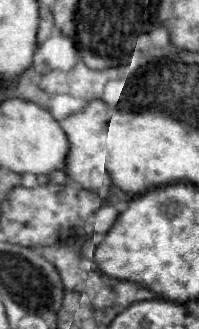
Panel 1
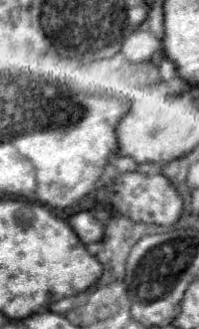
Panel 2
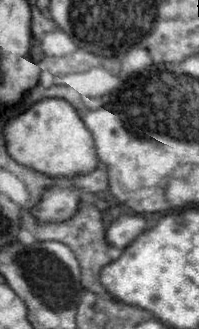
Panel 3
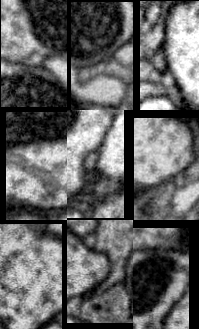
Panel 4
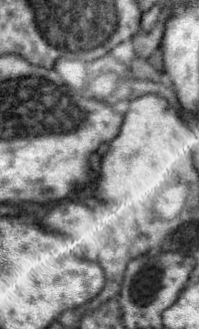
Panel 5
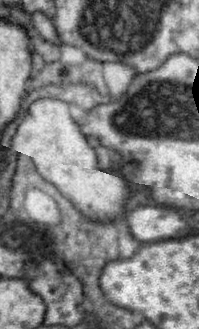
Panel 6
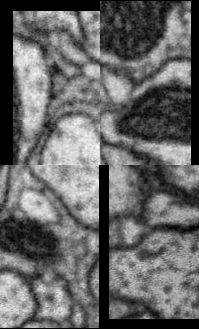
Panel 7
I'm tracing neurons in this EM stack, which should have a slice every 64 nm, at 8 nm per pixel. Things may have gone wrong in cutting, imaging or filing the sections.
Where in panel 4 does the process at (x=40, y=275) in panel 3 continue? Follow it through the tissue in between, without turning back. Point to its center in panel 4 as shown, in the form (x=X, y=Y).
(x=149, y=282)

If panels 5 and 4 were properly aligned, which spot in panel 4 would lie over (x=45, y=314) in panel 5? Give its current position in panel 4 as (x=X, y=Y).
(x=46, y=314)

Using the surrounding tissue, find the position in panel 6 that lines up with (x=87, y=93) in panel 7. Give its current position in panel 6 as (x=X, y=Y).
(x=65, y=80)

